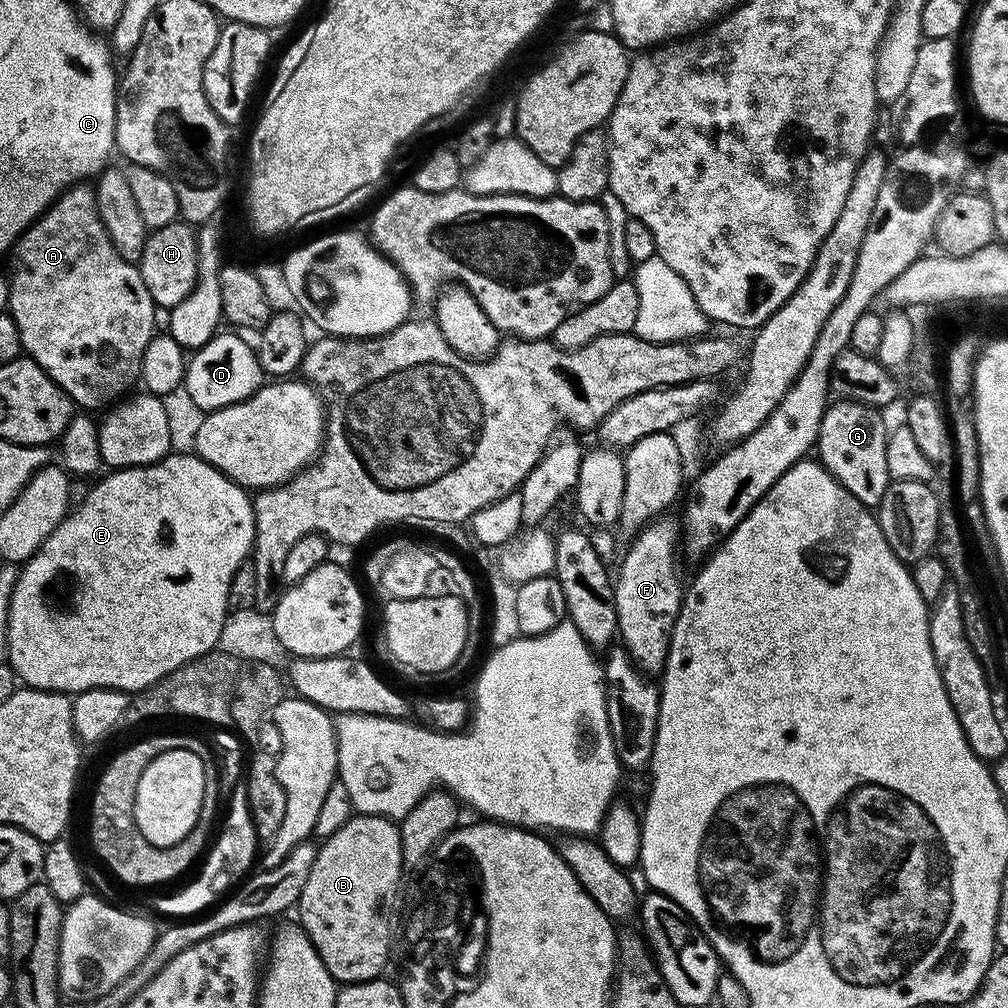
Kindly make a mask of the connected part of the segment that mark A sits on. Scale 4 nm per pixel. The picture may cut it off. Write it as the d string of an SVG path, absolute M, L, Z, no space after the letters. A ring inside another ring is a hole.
M84 182L74 184L66 189L53 204L48 205L40 219L34 221L20 235L20 239L10 249L11 256L12 272L10 271L8 276L8 307L6 312L18 326L21 349L31 356L34 362L38 362L38 366L42 366L45 374L72 399L73 405L84 410L90 410L88 408L100 408L103 404L108 406L119 401L129 391L127 388L131 386L132 379L135 378L136 371L140 368L140 359L143 358L144 351L147 350L148 343L152 340L152 331L156 328L155 312L158 312L158 307L151 300L149 291L146 290L139 267L133 261L122 258L122 254L118 254L118 250L106 234L106 230L102 226L102 218L98 214L95 191Z

